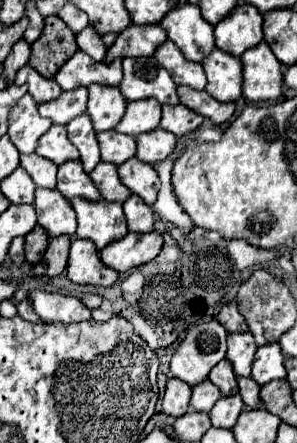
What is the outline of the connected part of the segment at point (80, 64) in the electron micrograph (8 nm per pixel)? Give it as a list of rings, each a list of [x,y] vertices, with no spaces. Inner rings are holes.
[[[77,51],[55,75],[55,81],[65,91],[73,91],[77,87],[89,87],[91,83],[99,83],[99,85],[107,83],[107,85],[115,87],[115,83],[119,85],[121,79],[123,79],[121,59],[113,61],[111,65],[95,63],[83,51]],[[103,77],[107,77],[107,81],[103,81]]]

